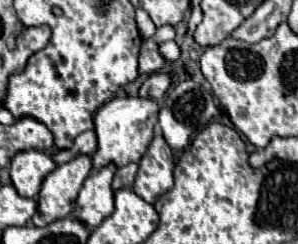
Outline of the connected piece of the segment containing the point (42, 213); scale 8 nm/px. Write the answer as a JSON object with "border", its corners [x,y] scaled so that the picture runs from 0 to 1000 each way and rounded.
{"border":[[[289,631],[174,697],[141,746],[141,779],[128,803],[128,869],[107,893],[114,926],[154,926],[181,902],[235,885],[275,746],[302,713],[302,697],[309,648]]]}

